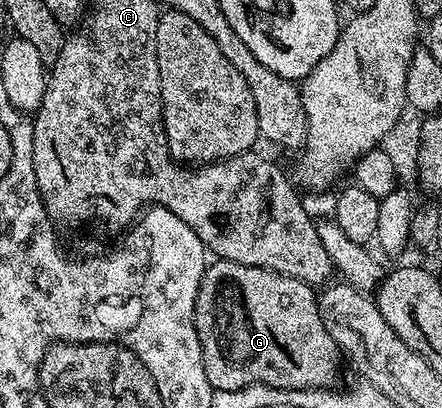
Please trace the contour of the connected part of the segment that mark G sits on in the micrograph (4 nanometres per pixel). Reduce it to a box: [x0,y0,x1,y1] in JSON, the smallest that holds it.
[196,258,342,392]

